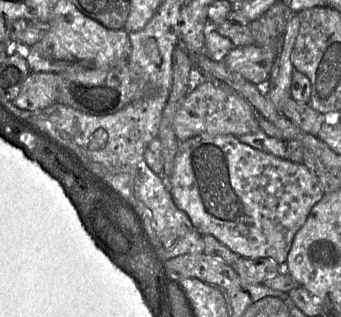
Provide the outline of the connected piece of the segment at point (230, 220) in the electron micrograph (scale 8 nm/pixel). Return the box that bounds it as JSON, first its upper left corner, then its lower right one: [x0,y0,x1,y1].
[167,134,324,264]

